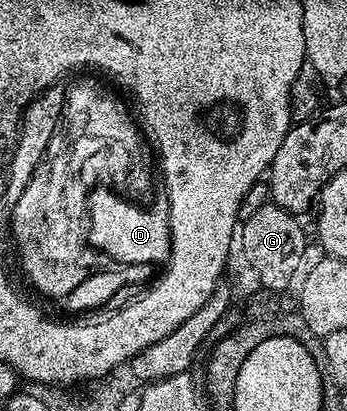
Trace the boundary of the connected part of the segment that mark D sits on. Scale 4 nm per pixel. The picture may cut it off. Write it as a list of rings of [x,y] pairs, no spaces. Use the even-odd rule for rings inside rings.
[[[99,185],[88,195],[87,220],[88,244],[113,257],[118,264],[157,265],[165,263],[171,256],[171,213],[166,204],[159,204],[155,211],[145,209],[116,190]]]

